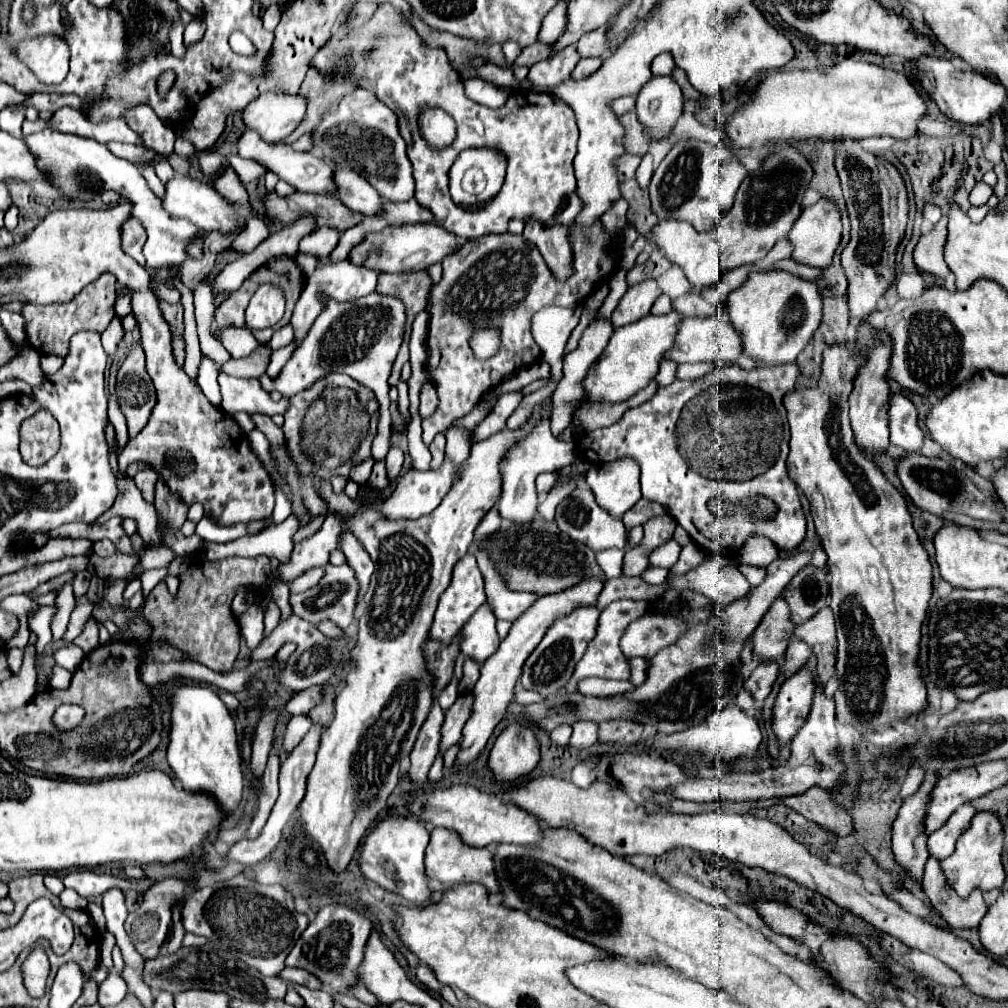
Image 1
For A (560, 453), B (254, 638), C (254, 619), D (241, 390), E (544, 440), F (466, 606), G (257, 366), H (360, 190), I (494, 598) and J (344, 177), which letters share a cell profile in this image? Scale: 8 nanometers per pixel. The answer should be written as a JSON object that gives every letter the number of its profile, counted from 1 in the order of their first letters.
{"A":1,"B":2,"C":2,"D":3,"E":1,"F":4,"G":5,"H":6,"I":7,"J":6}

